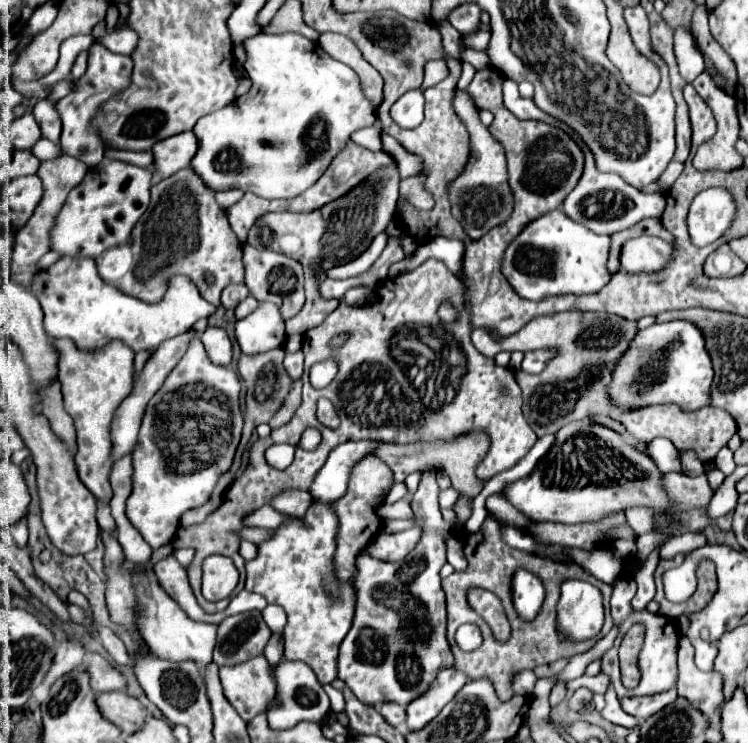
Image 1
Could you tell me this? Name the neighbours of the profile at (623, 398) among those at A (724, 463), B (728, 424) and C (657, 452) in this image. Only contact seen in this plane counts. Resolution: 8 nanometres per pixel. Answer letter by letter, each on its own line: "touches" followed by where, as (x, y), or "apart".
A: apart
B: touches (660, 404)
C: apart

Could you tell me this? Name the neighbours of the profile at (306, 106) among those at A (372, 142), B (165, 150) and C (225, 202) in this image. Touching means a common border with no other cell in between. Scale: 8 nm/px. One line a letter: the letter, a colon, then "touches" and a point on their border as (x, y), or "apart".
A: touches (361, 128)
B: touches (197, 148)
C: touches (231, 189)

